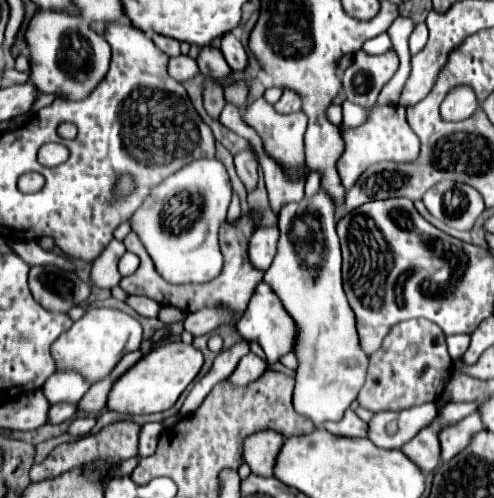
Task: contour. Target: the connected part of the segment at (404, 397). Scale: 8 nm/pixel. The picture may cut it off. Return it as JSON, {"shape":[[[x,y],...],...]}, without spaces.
{"shape":[[[410,319],[394,325],[382,347],[370,355],[370,367],[358,403],[372,413],[400,411],[412,405],[436,401],[448,377],[452,375],[452,359],[446,347],[446,335],[428,319]]]}

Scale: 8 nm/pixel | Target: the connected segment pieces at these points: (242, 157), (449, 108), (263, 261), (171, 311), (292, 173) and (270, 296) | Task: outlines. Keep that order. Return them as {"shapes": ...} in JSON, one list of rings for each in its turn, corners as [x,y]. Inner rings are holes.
{"shapes":[[[[242,151],[234,157],[234,165],[236,165],[236,173],[240,177],[240,181],[244,183],[246,191],[254,191],[258,185],[258,163],[254,159],[254,155],[250,151]]],[[[456,87],[450,95],[442,101],[442,117],[446,121],[460,121],[474,113],[478,103],[474,101],[474,95],[468,87]]],[[[264,227],[256,229],[248,241],[248,259],[256,269],[268,269],[268,265],[274,259],[278,243],[278,229],[276,227]]],[[[162,307],[160,313],[158,313],[158,319],[162,323],[166,323],[166,325],[176,323],[176,321],[184,321],[184,317],[186,317],[186,313],[180,311],[180,309],[176,309],[176,307]]],[[[260,97],[254,103],[246,105],[246,111],[242,109],[242,117],[260,135],[264,153],[268,153],[278,165],[282,165],[282,169],[284,169],[284,173],[288,173],[288,177],[302,179],[302,181],[308,179],[310,171],[306,167],[306,157],[304,157],[304,131],[308,125],[308,118],[304,111],[290,113],[290,115],[278,115],[272,109],[272,105],[264,97]]],[[[260,283],[256,285],[248,309],[244,313],[244,317],[240,319],[240,323],[236,325],[238,333],[248,339],[248,341],[258,341],[266,353],[268,363],[276,363],[280,359],[280,355],[288,353],[294,349],[294,339],[296,339],[296,323],[292,321],[292,317],[286,313],[286,309],[280,305],[280,299],[276,297],[276,293],[266,285]]]]}

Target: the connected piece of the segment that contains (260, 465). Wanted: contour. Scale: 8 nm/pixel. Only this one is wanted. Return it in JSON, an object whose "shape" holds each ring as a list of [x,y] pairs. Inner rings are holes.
{"shape":[[[270,429],[252,433],[252,437],[246,437],[244,439],[244,461],[250,465],[252,473],[262,475],[262,477],[272,477],[276,455],[282,443],[284,443],[284,437]]]}

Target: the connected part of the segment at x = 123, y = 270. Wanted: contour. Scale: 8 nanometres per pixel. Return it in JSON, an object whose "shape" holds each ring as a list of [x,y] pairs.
{"shape":[[[124,253],[122,255],[122,259],[120,259],[118,263],[118,270],[120,271],[120,275],[130,275],[130,273],[134,273],[136,269],[138,269],[138,257],[134,255],[134,253]]]}

